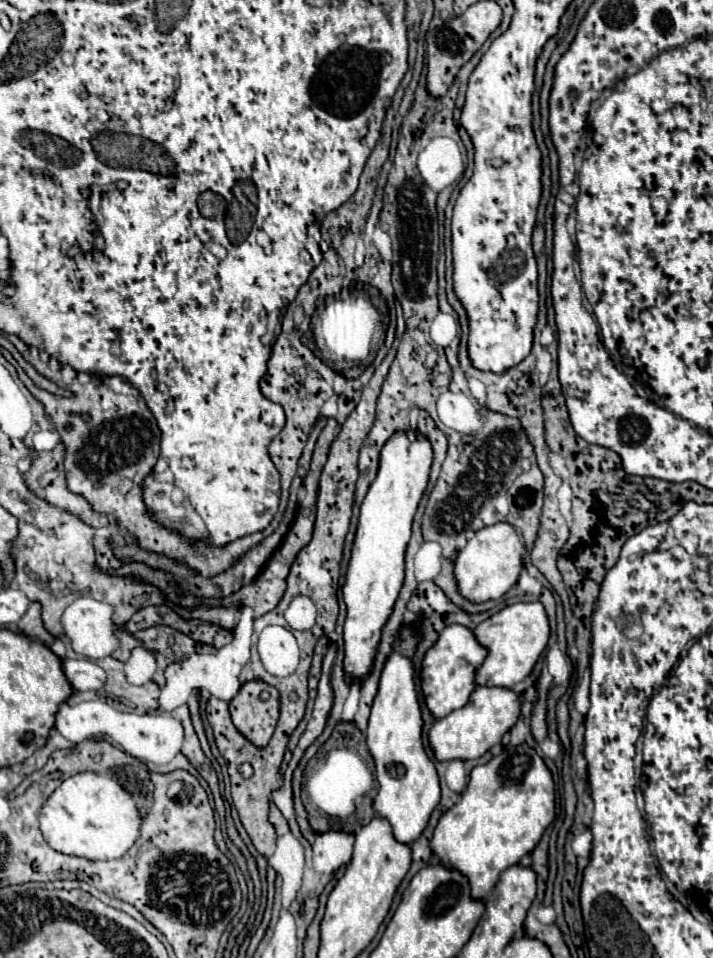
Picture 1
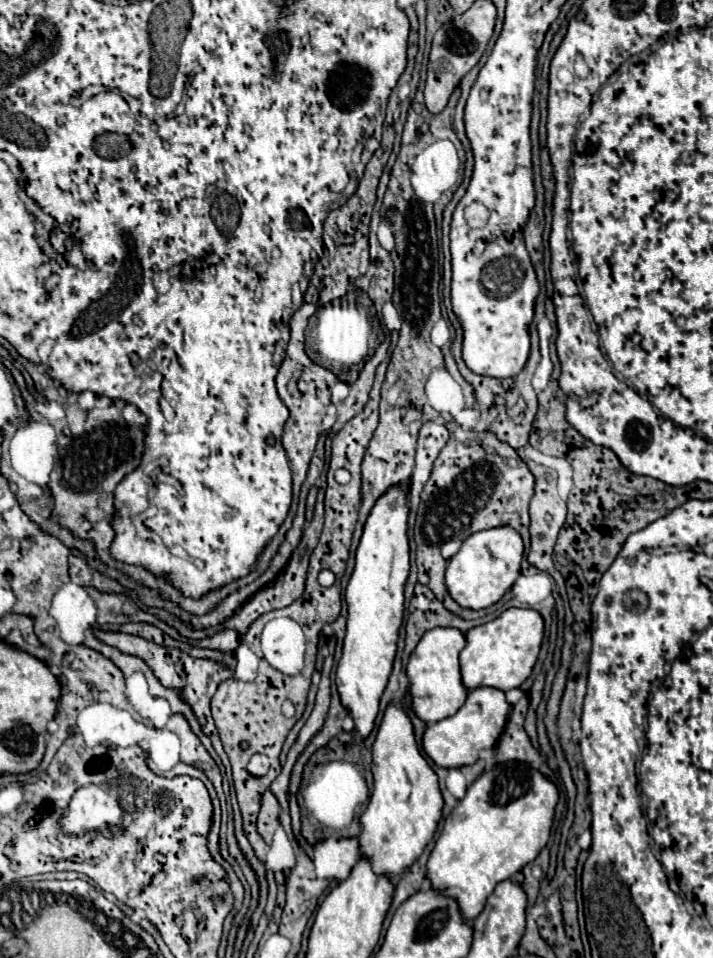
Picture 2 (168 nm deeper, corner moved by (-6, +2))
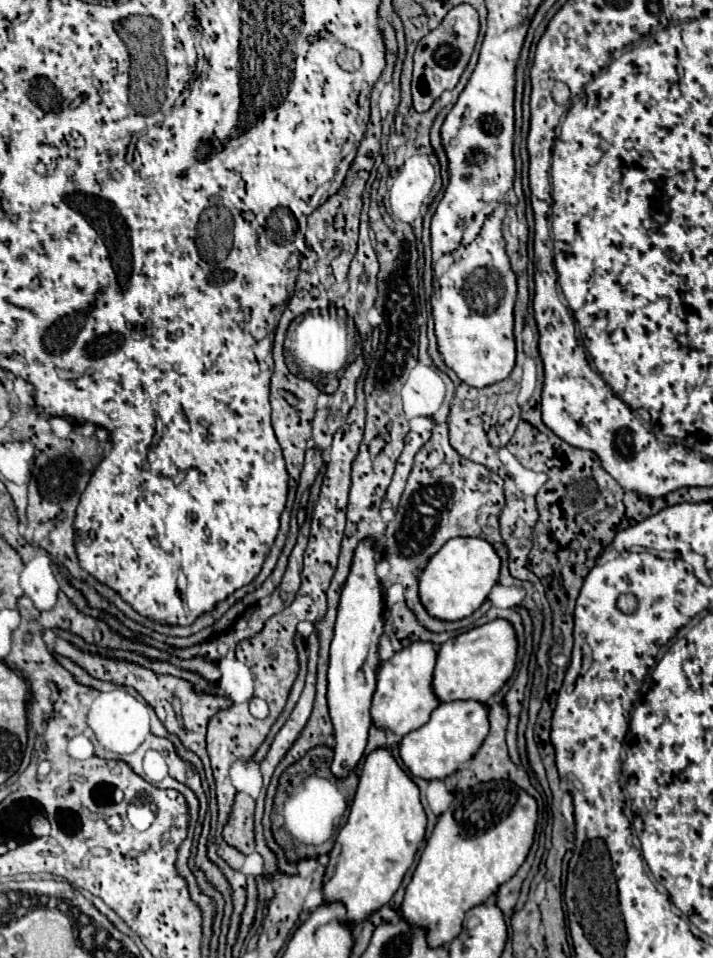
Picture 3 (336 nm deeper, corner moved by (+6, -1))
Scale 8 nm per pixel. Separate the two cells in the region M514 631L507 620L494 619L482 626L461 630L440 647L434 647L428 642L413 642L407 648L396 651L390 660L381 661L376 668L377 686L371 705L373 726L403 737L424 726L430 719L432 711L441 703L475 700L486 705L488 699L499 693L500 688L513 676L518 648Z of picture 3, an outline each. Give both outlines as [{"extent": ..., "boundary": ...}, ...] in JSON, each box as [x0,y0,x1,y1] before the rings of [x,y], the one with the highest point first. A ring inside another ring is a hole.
[{"extent":[432,619,516,704],"boundary":[[[494,619],[487,624],[461,630],[454,638],[437,647],[436,665],[432,673],[432,690],[440,703],[455,700],[475,700],[480,704],[499,693],[513,676],[516,666],[515,629],[504,619]]]},{"extent":[372,642,440,737],"boundary":[[[413,642],[396,651],[390,660],[381,661],[376,668],[376,691],[372,699],[373,726],[403,737],[428,722],[440,701],[432,690],[432,673],[436,665],[437,647],[428,642]]]}]

